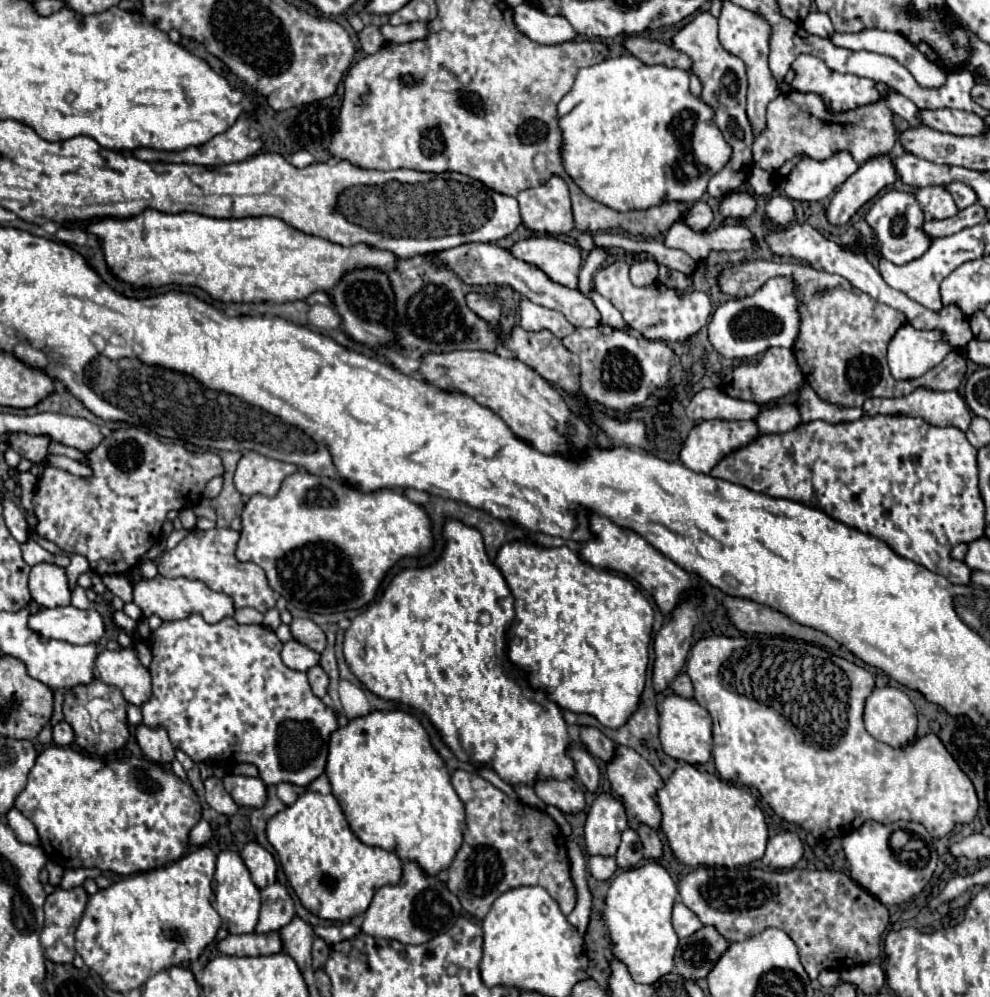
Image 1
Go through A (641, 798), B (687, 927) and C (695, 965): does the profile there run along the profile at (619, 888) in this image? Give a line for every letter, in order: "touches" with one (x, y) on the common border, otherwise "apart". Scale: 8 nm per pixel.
A: apart
B: touches (671, 920)
C: touches (674, 955)

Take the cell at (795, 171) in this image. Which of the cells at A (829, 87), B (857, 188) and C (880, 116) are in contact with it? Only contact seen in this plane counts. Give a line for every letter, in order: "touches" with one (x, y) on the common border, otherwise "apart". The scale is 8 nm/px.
A: apart
B: touches (844, 182)
C: touches (820, 159)

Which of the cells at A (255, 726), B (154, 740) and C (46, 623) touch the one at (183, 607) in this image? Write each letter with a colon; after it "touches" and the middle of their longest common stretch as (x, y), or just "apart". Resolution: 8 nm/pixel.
A: touches (200, 615)
B: apart
C: apart

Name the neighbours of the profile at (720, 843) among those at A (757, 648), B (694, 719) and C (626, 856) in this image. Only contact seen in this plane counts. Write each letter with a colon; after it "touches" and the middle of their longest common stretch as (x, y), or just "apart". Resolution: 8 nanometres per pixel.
A: touches (729, 780)
B: touches (692, 763)
C: apart

